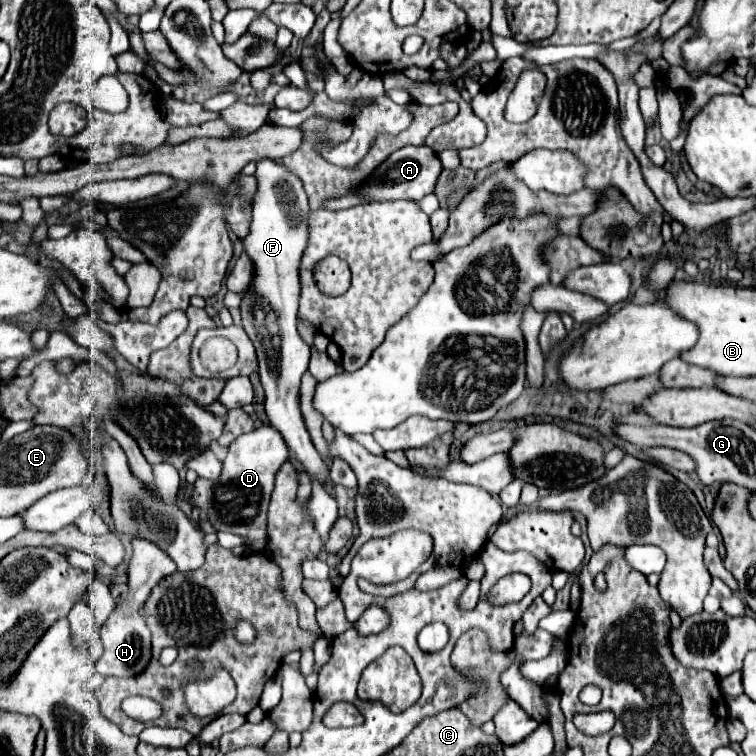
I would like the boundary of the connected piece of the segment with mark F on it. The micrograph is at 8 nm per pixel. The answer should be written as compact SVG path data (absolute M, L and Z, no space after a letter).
M260 159L256 165L258 167L254 175L258 179L258 191L254 197L252 229L250 235L242 239L246 253L254 263L256 277L254 289L244 293L242 297L242 325L256 347L258 375L266 391L264 405L270 425L282 433L292 455L296 455L296 459L306 467L306 473L310 477L318 477L332 493L328 465L314 449L300 413L300 379L304 371L308 371L310 361L310 345L300 337L296 329L296 311L300 297L298 263L308 241L308 197L302 189L300 179L282 165L276 165L276 161Z

